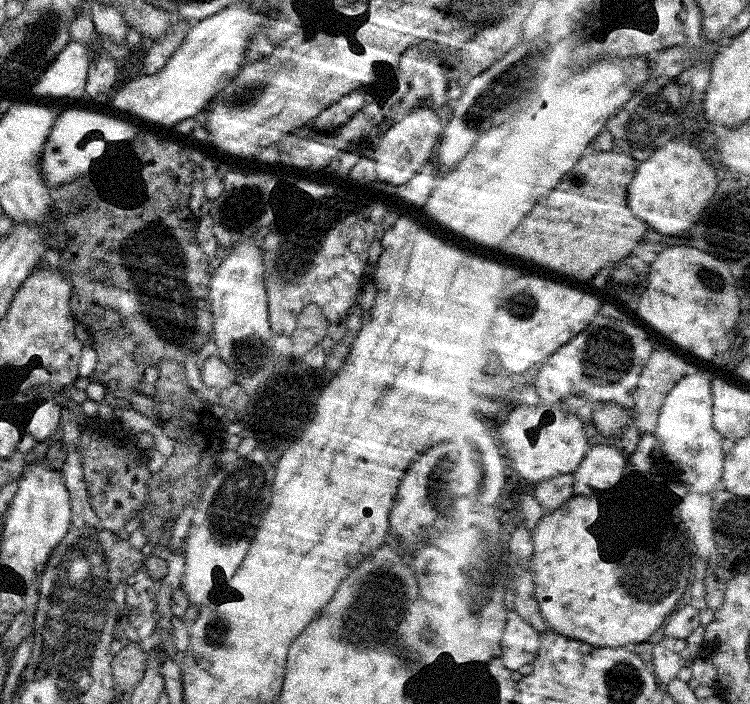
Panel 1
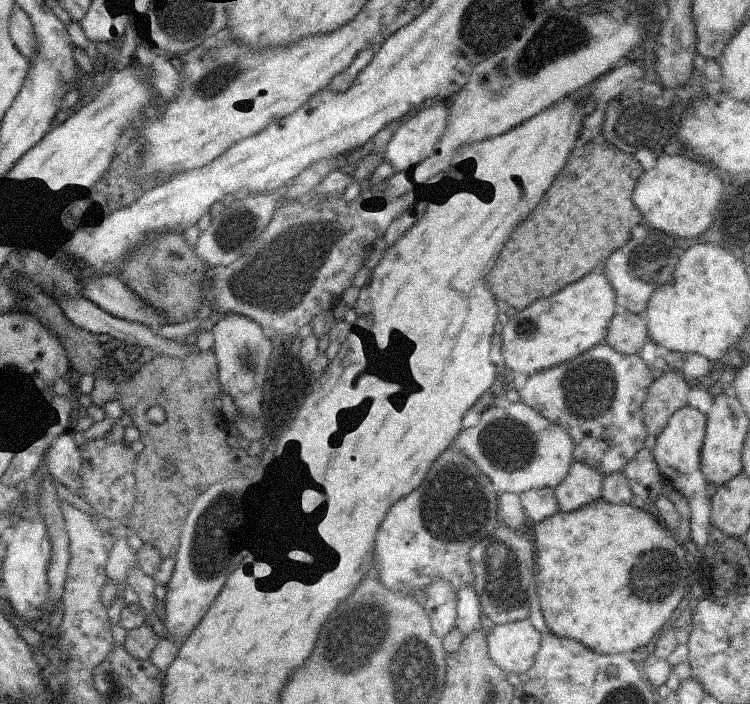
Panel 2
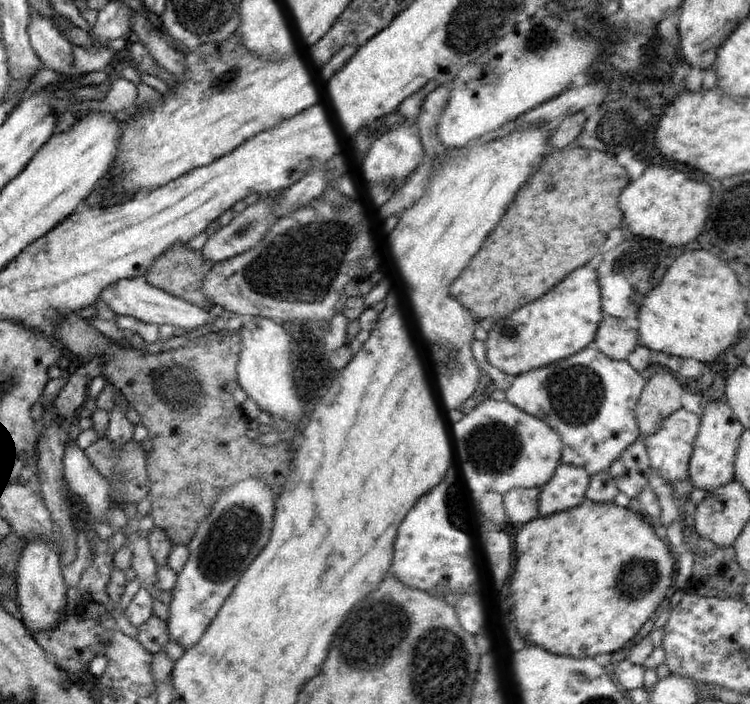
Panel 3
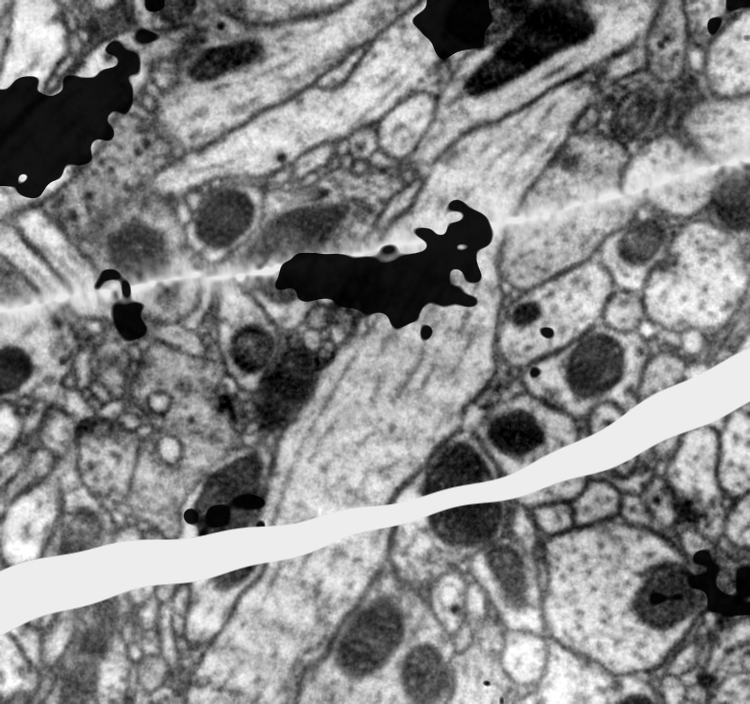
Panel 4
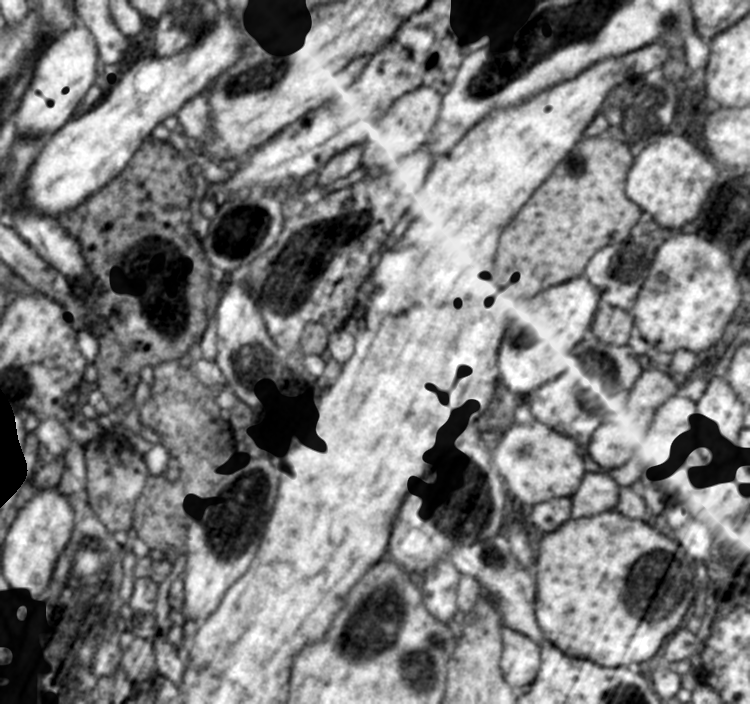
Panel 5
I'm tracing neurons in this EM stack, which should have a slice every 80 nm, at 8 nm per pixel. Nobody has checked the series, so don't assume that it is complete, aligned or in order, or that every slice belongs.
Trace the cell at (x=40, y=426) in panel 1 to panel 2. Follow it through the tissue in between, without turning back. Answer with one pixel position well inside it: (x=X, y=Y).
(x=63, y=459)

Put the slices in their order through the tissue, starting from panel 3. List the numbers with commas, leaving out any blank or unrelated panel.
3, 2, 4, 5, 1

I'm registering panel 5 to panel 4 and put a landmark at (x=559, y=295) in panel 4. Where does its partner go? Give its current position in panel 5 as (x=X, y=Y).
(x=551, y=307)

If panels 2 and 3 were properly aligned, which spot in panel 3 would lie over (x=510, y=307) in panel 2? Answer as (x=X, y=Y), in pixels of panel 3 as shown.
(x=487, y=314)

